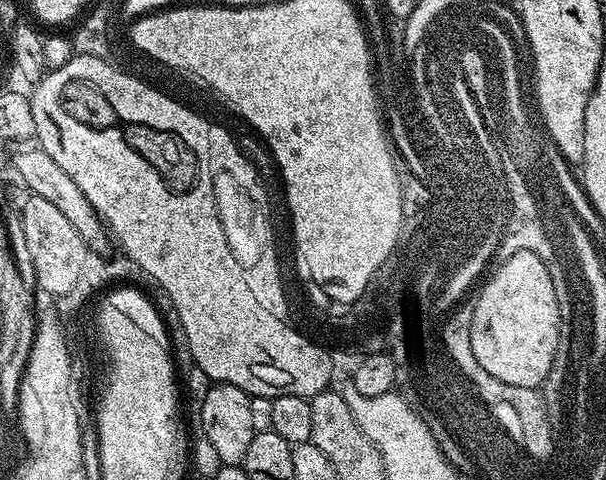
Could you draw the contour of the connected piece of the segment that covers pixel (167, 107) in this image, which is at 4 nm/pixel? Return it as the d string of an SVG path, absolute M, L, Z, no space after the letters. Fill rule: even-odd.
M75 54L72 60L68 60L68 64L64 64L64 68L56 68L43 76L33 94L29 95L34 134L36 139L38 138L37 145L44 152L48 152L48 156L52 156L52 160L56 160L56 164L60 164L60 168L64 168L64 172L72 176L72 180L76 180L76 188L80 188L80 192L88 196L88 204L92 204L92 208L102 217L102 223L106 225L109 237L113 239L116 246L119 246L152 281L162 285L163 292L170 297L170 302L178 313L178 322L182 325L186 346L190 349L195 364L211 378L209 380L211 383L227 382L255 399L269 400L280 396L300 396L309 399L316 397L331 385L332 368L327 363L325 353L319 346L305 342L301 329L295 330L290 322L282 326L280 322L270 318L270 314L262 310L262 307L258 306L253 297L245 291L247 283L243 282L244 275L236 264L236 260L244 264L244 260L254 254L252 250L254 236L250 236L250 230L258 228L260 234L264 234L266 228L262 228L262 224L274 222L266 190L253 164L240 152L235 140L224 127L201 118L196 111L181 106L176 99L161 94L156 87L149 86L148 83L141 82L140 79L133 78L132 75L125 74L124 71L117 70L109 64L110 62L105 58Z

